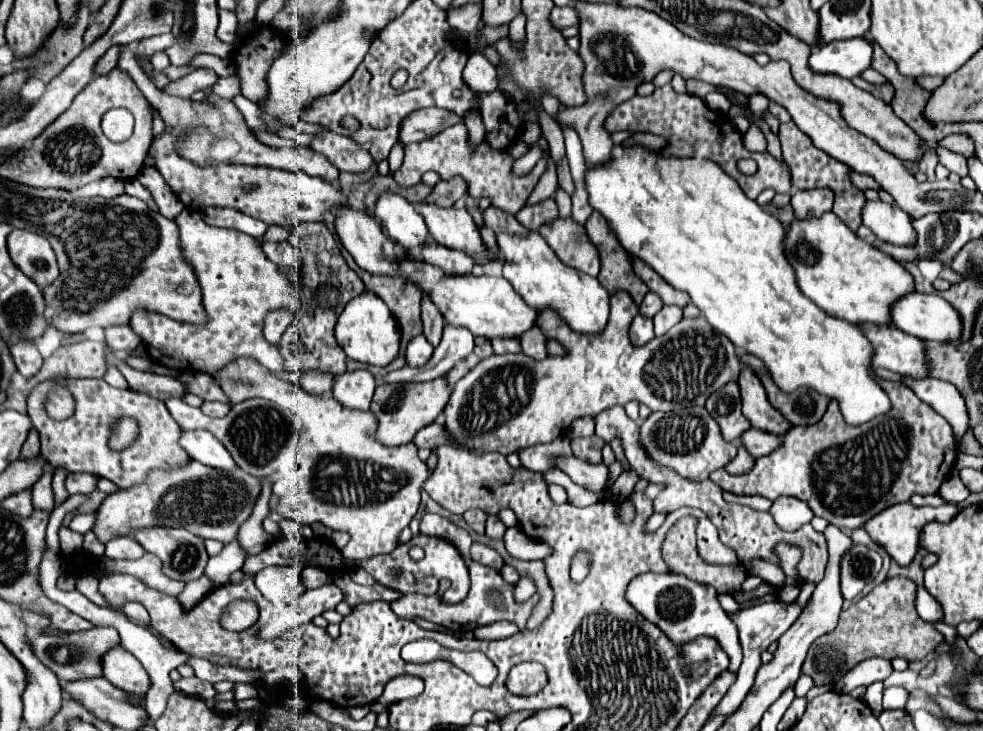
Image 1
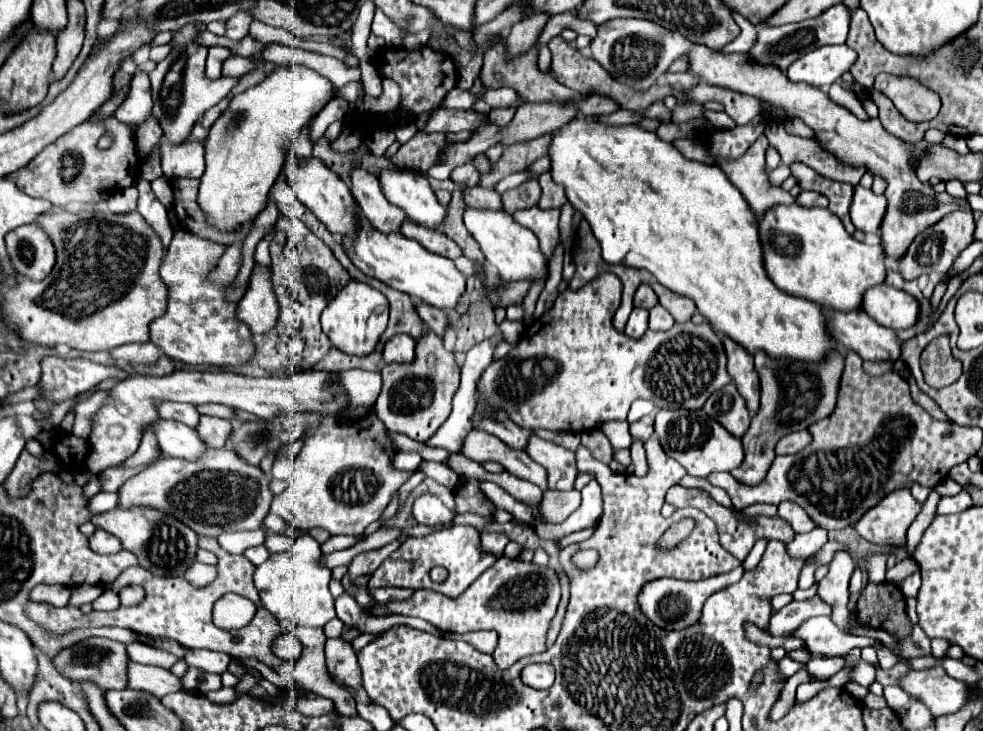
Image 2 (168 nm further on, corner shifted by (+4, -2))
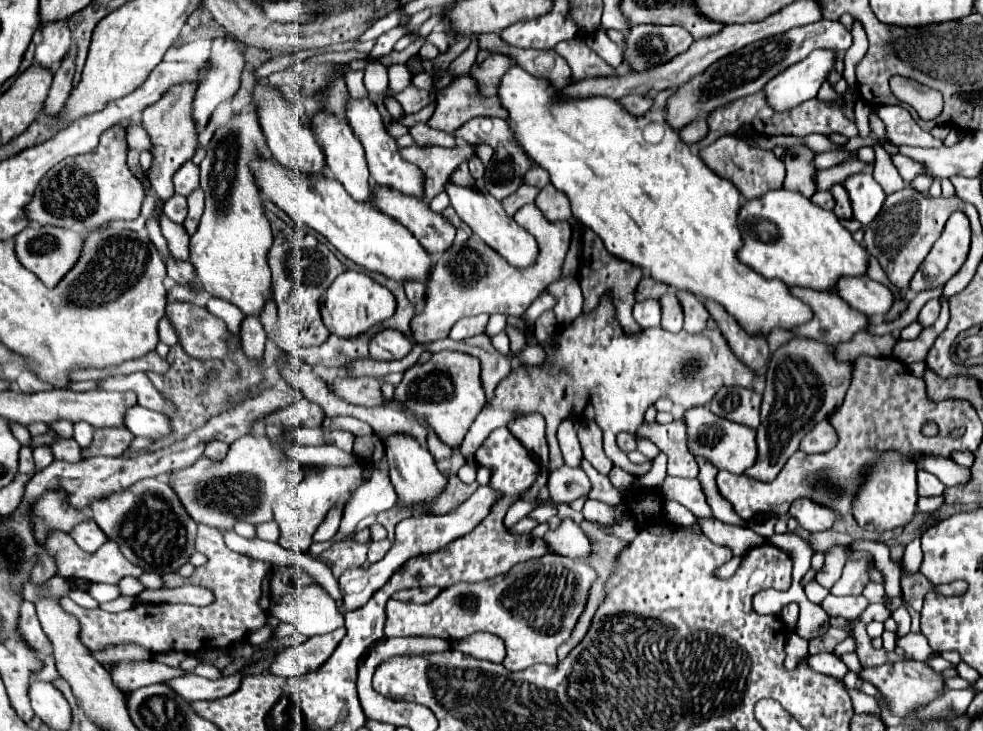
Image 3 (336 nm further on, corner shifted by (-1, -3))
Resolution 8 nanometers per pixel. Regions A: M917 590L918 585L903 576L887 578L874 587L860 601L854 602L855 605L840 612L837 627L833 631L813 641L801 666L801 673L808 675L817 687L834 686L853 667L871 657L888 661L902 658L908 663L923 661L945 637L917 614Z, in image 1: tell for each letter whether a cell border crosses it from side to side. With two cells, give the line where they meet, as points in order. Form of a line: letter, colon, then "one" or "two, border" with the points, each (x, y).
A: one

